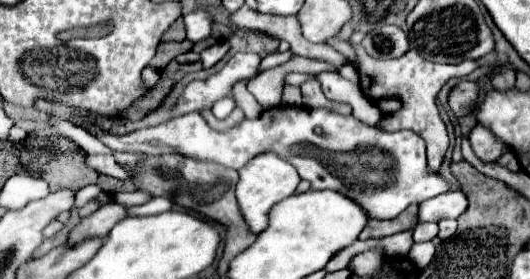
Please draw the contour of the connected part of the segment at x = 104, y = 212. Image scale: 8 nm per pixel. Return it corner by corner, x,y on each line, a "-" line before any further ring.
105,203
93,215
85,217
69,235
69,245
81,243
89,237
107,237
109,231
127,217
127,207
119,203

